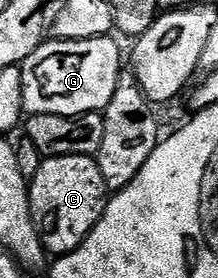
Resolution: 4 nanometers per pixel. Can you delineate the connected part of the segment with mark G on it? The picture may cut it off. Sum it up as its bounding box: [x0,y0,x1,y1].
[20,35,123,115]

